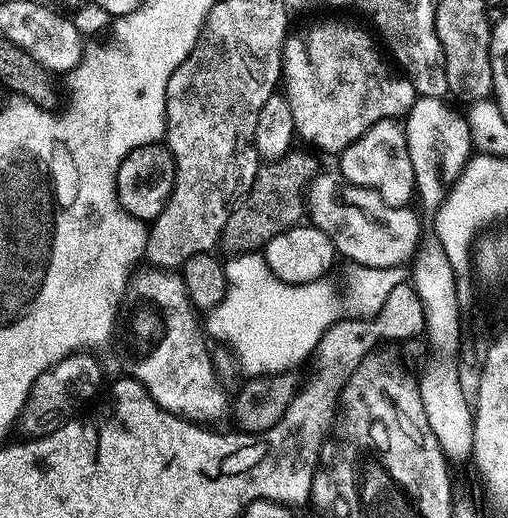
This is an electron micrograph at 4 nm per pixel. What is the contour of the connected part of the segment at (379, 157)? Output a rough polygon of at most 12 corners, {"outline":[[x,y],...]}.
{"outline":[[374,123],[338,172],[386,203],[417,196],[405,126]]}

